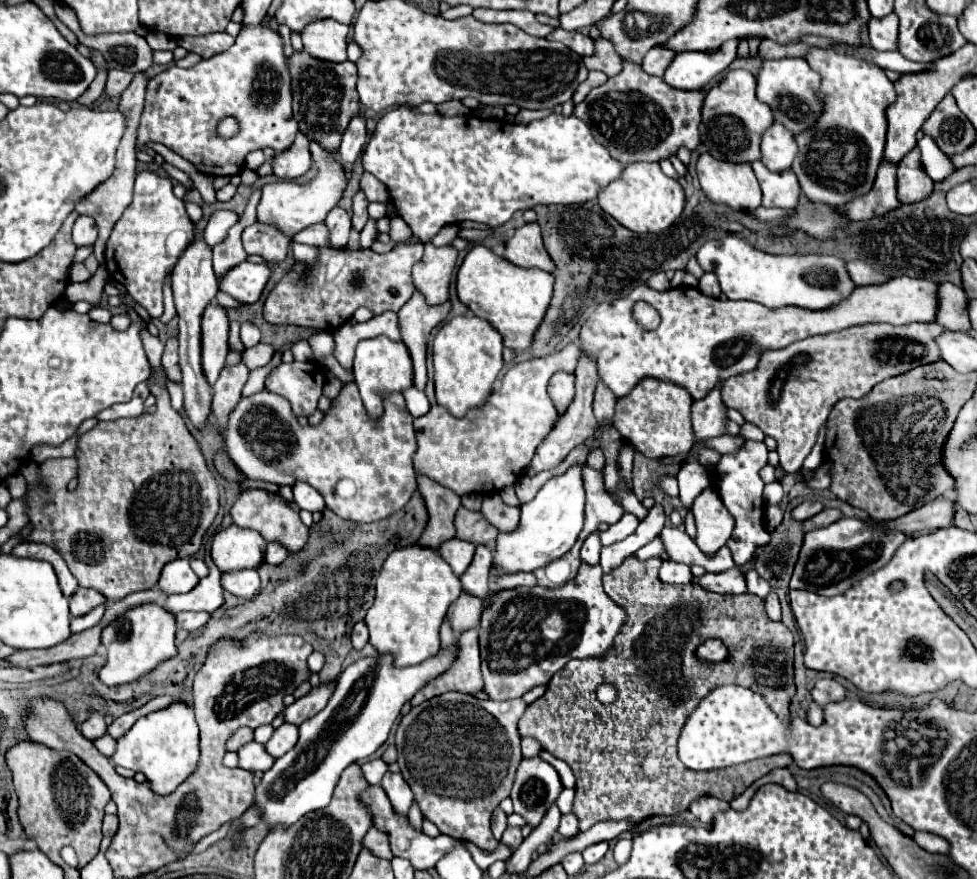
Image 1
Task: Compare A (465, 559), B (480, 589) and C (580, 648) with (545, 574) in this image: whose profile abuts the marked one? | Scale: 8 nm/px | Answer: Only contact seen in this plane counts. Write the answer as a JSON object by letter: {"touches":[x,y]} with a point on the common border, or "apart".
{"A":"apart","B":"apart","C":{"touches":[558,586]}}

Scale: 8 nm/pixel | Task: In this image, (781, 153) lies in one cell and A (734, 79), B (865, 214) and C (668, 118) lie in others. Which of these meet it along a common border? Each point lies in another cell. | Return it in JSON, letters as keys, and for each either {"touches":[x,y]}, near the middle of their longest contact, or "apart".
{"A":{"touches":[761,139]},"B":"apart","C":"apart"}

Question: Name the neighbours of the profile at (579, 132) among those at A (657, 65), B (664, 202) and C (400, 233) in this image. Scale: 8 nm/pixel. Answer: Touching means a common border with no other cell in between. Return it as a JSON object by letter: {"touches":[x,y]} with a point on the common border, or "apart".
{"A":"apart","B":{"touches":[610,182]},"C":{"touches":[406,223]}}

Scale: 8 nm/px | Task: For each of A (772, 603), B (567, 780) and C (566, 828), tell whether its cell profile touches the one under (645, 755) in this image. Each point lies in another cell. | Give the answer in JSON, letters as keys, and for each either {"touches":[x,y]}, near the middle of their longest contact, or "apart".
{"A":{"touches":[767,613]},"B":{"touches":[565,762]},"C":{"touches":[577,820]}}

